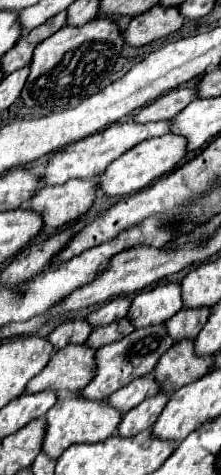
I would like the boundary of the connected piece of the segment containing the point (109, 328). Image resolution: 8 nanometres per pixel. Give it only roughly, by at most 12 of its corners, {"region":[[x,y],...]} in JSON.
{"region":[[117,322],[95,328],[85,344],[101,348],[119,340]]}

